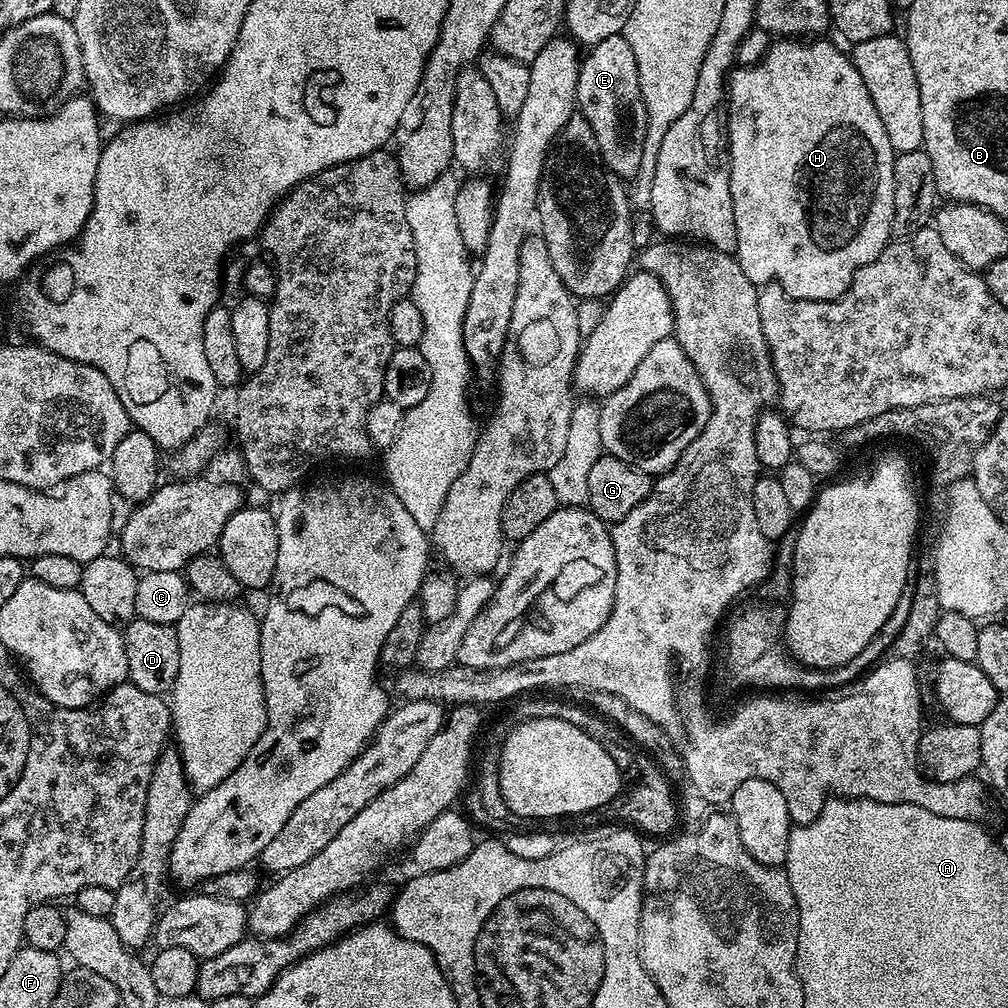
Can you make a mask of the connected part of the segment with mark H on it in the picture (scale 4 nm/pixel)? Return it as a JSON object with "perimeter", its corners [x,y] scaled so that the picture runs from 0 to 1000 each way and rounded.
{"perimeter":[[[774,38],[762,47],[762,52],[756,57],[752,63],[741,65],[734,65],[723,74],[720,80],[720,142],[722,145],[722,168],[724,169],[724,196],[728,200],[728,224],[732,228],[732,240],[730,241],[730,249],[728,251],[730,258],[736,264],[736,272],[740,272],[740,276],[744,276],[744,280],[751,284],[755,282],[769,281],[776,284],[776,288],[780,288],[782,294],[788,295],[790,298],[829,298],[843,284],[843,280],[847,276],[849,269],[855,264],[859,264],[859,260],[867,260],[867,256],[871,256],[871,252],[875,252],[875,248],[886,237],[885,221],[887,220],[887,161],[890,152],[886,151],[883,145],[883,137],[879,137],[879,128],[875,125],[875,117],[871,113],[871,109],[867,105],[867,97],[863,97],[863,89],[859,89],[859,81],[855,81],[855,73],[851,73],[851,69],[845,62],[844,55],[840,51],[837,52],[833,48],[828,48],[823,41],[817,40],[821,38]]]}

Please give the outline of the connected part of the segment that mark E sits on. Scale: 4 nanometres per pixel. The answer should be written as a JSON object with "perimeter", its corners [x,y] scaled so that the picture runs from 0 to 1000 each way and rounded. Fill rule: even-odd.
{"perimeter":[[[619,35],[606,36],[582,49],[575,62],[571,102],[581,121],[585,121],[589,137],[593,137],[599,164],[616,177],[631,175],[641,139],[643,107],[633,81],[633,62],[629,62],[629,50],[625,50]]]}

